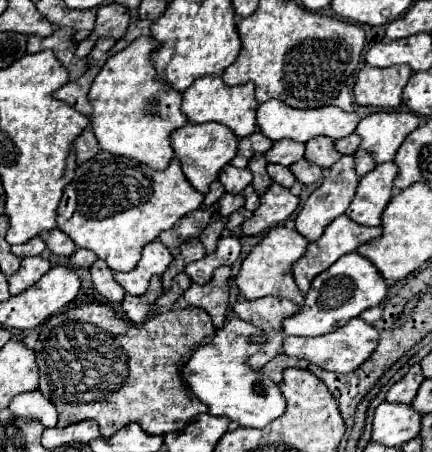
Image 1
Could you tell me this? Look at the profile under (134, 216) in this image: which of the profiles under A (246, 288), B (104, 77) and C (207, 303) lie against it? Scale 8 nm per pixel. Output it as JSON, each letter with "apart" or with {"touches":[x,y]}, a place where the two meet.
{"A":"apart","B":{"touches":[137,160]},"C":"apart"}

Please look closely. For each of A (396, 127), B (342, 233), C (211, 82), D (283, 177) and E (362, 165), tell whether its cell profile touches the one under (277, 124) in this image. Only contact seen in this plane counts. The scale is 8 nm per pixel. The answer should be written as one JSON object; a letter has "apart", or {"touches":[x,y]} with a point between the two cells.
{"A":{"touches":[357,125]},"B":"apart","C":{"touches":[255,116]},"D":"apart","E":"apart"}

